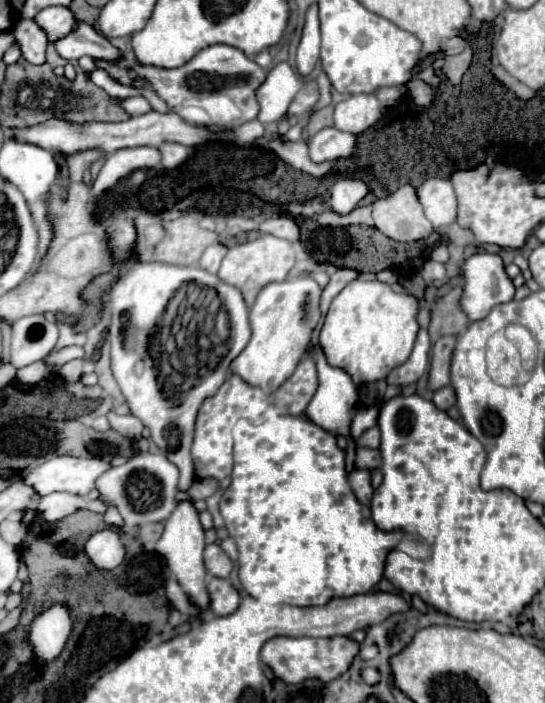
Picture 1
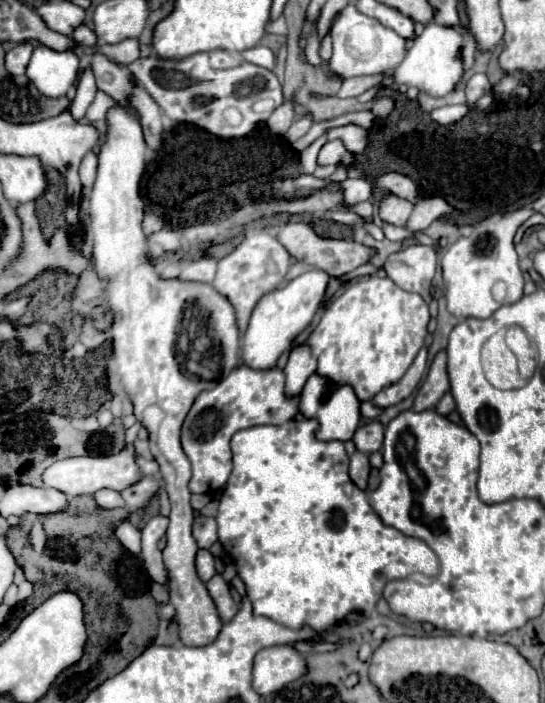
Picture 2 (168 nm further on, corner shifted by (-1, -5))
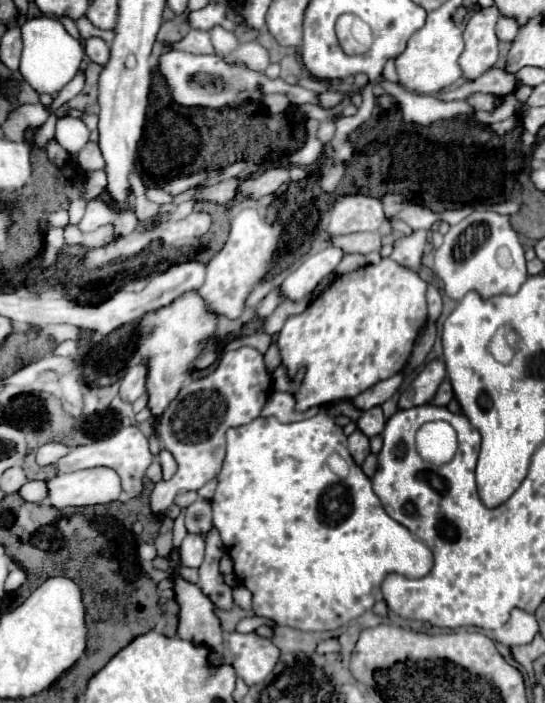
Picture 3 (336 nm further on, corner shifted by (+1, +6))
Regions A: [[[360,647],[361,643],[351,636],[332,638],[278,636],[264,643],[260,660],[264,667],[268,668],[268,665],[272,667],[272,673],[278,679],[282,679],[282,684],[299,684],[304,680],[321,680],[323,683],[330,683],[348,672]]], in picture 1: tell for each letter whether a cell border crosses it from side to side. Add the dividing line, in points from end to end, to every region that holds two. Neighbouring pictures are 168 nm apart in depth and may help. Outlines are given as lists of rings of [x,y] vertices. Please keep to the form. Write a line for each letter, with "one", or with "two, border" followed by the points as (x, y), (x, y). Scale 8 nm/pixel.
A: one

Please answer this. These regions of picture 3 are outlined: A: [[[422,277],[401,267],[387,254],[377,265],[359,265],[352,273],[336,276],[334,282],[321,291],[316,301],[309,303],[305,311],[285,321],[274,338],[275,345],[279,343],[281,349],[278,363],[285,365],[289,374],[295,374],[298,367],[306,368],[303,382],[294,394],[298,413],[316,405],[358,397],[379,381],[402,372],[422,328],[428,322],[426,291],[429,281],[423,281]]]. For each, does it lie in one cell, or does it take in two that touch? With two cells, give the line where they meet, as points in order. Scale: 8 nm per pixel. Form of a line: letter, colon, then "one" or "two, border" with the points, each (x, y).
A: one

